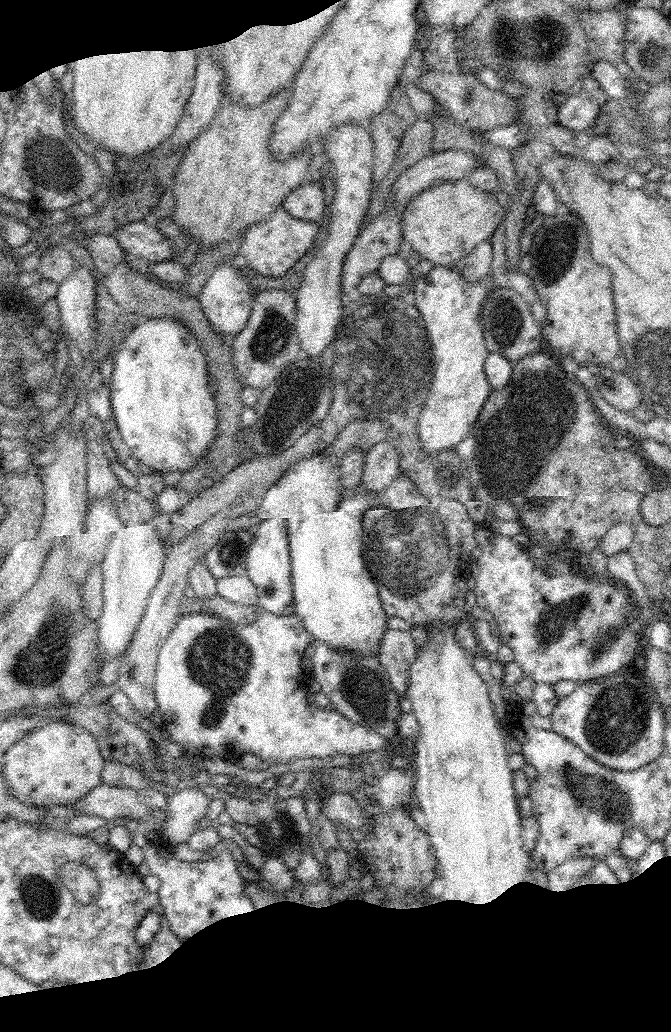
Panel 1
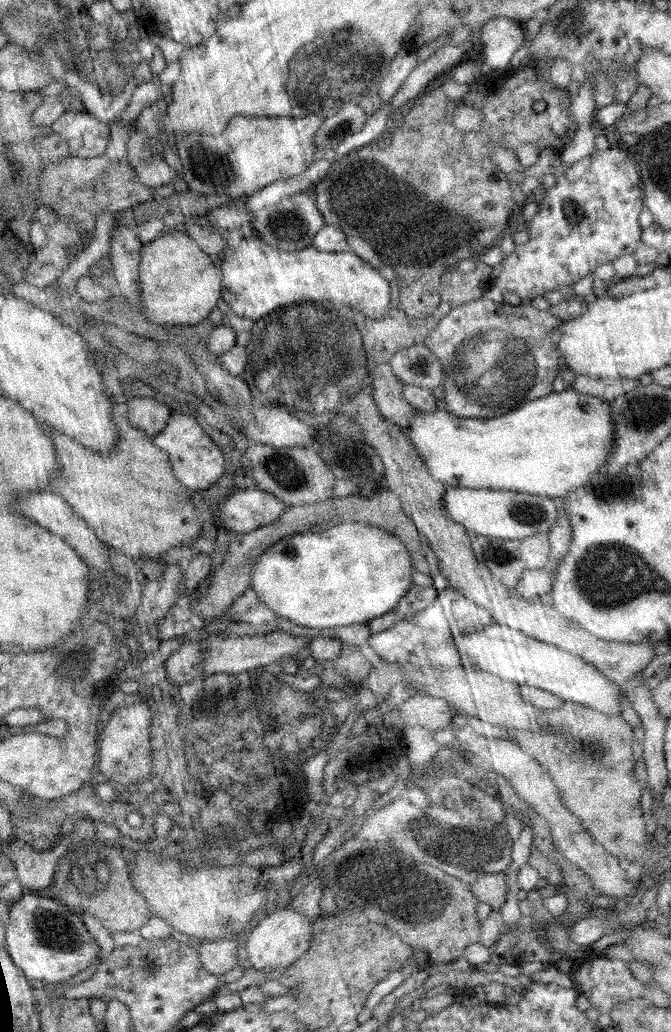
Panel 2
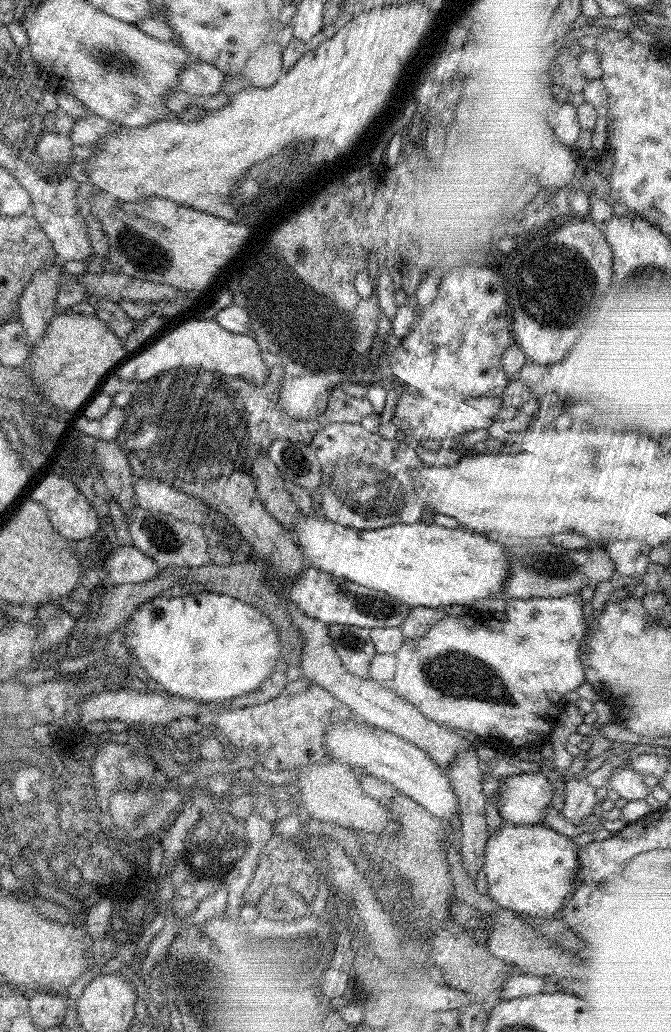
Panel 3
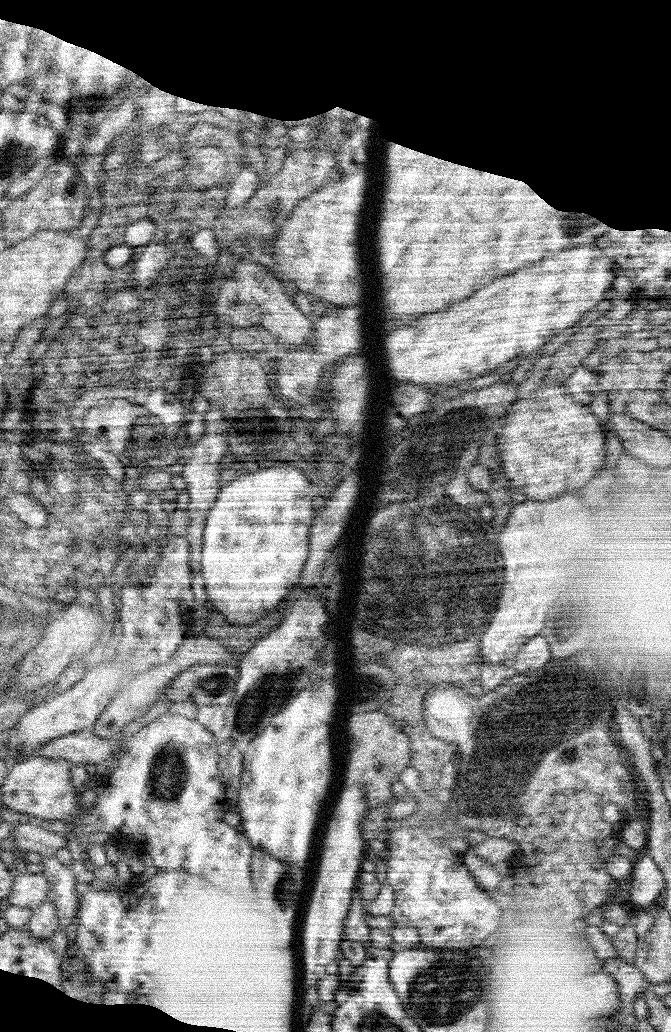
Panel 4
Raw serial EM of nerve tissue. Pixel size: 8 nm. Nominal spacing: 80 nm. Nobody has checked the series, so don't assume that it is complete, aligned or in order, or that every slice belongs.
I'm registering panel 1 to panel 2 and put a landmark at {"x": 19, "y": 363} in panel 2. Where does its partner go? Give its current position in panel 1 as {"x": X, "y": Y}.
{"x": 340, "y": 68}

